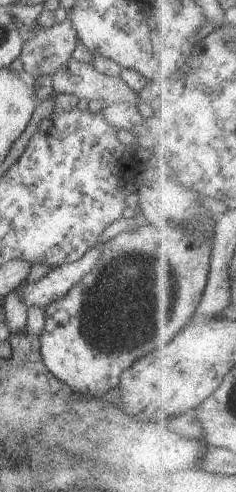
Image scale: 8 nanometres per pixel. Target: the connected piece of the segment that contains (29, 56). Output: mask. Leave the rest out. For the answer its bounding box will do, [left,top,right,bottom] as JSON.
[19,18,77,81]

